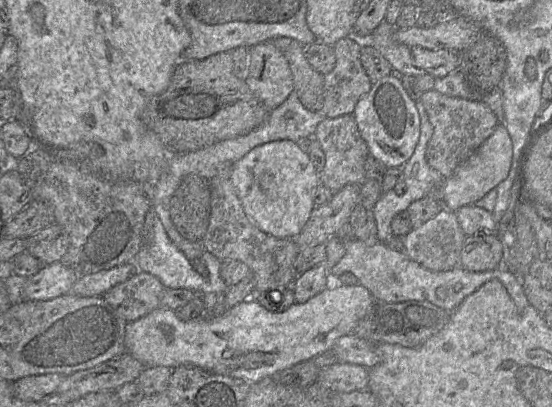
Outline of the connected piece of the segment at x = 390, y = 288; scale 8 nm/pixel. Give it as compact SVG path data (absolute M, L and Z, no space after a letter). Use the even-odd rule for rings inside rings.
M357 239L344 243L344 256L331 268L330 276L339 278L345 272L353 273L358 278L360 285L369 290L376 302L428 301L440 308L453 311L467 296L478 290L483 284L497 279L506 288L519 310L523 310L529 305L519 278L502 266L482 272L472 272L461 267L436 272L422 267L411 260L403 251L393 250L382 241L373 245L367 245ZM457 283L461 284L461 289L456 292L454 285ZM440 286L444 286L448 291L448 295L444 299L438 298L436 295L436 289Z

